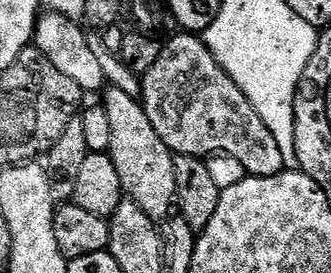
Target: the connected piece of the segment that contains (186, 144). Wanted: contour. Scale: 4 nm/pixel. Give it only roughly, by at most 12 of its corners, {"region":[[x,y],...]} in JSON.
{"region":[[201,36],[141,74],[171,153],[286,169],[276,135]]}

